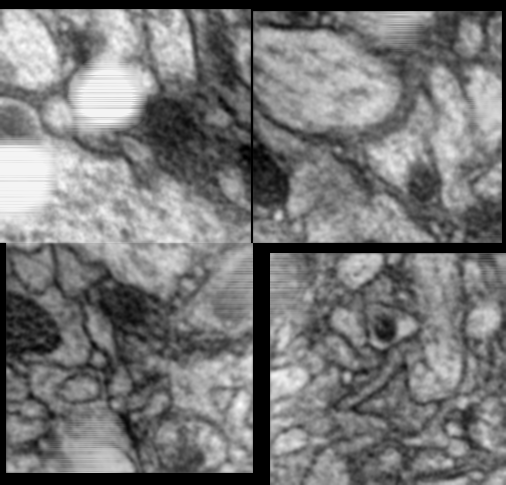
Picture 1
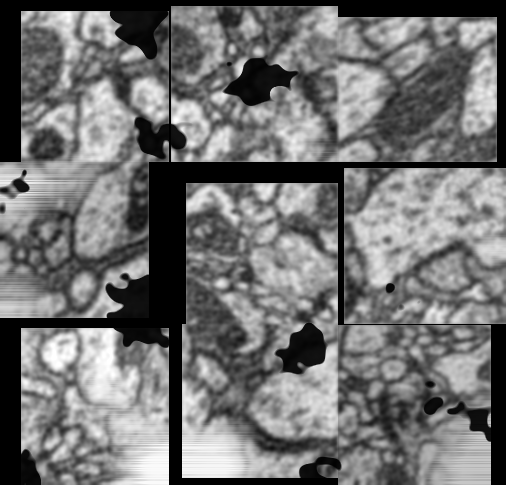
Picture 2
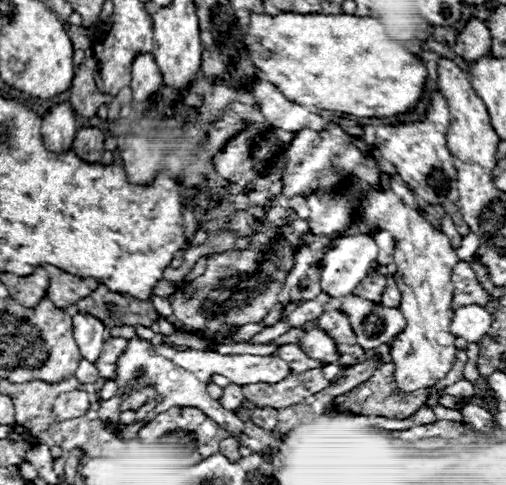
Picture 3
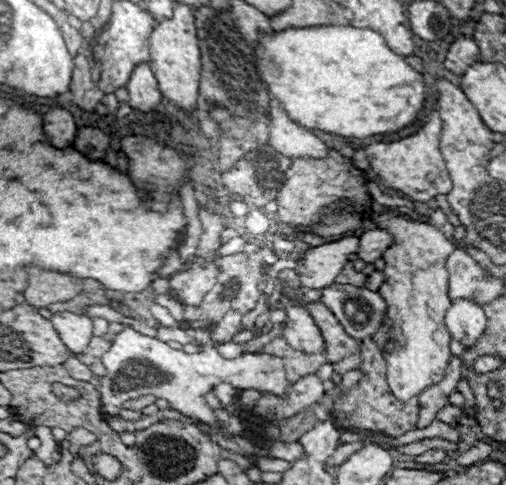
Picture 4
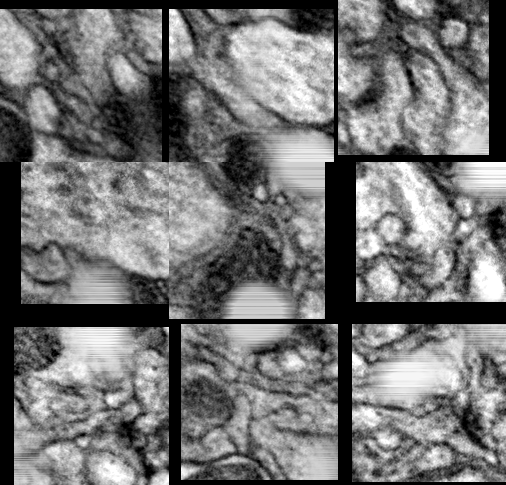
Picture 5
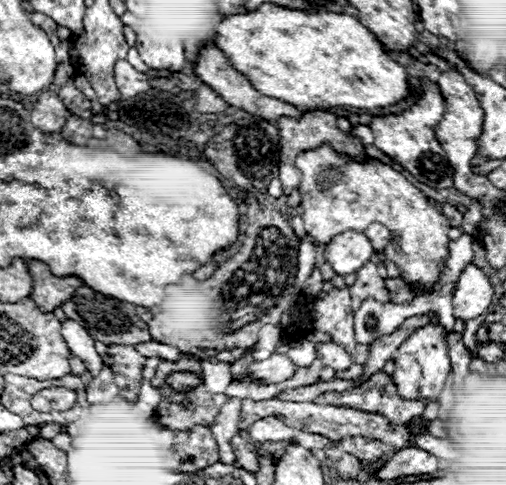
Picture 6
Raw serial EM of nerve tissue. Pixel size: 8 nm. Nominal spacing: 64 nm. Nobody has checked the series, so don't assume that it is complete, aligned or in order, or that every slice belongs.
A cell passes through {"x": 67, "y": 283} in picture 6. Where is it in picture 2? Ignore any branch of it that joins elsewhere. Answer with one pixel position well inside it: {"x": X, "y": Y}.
{"x": 446, "y": 273}

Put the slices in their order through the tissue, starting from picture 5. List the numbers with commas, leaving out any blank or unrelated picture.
5, 6, 1, 3, 4, 2

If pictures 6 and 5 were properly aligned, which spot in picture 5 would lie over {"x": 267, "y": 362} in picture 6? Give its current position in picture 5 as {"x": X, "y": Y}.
{"x": 274, "y": 354}

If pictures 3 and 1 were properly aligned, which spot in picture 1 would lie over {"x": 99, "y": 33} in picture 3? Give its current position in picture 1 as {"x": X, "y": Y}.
{"x": 92, "y": 43}

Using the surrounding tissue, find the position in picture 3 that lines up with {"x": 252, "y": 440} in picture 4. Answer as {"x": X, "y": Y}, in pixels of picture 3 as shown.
{"x": 248, "y": 423}

